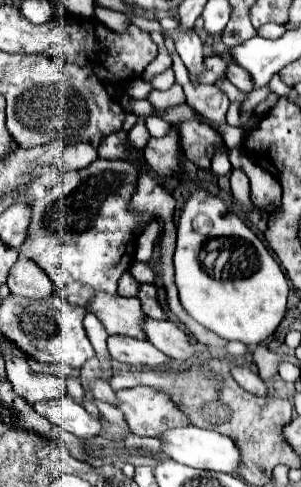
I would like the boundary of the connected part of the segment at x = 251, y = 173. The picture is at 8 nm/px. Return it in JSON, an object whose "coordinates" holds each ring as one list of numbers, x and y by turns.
{"coordinates":[[240,147,232,149,228,157,230,157,230,163,234,167,242,167,242,171,248,175,250,185,252,185,254,205,258,209,266,209,266,211,278,209,280,207,280,183,268,171,250,163]]}

